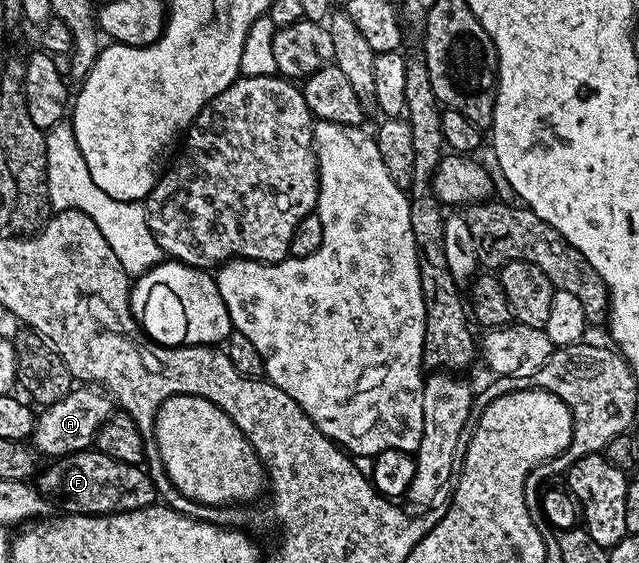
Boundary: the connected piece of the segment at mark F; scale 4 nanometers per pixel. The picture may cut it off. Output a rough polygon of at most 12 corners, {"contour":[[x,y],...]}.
{"contour":[[96,449],[64,455],[36,476],[66,515],[152,507],[144,466]]}

